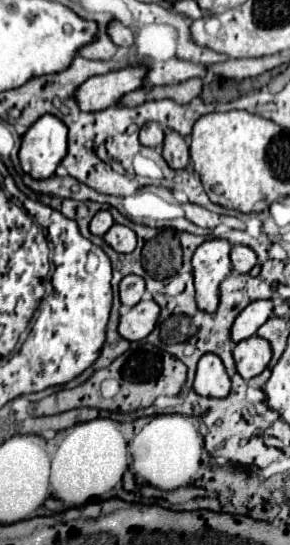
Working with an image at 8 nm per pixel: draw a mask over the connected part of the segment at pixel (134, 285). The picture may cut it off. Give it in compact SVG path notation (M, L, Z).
M127 275L125 279L121 279L121 283L119 283L121 305L133 307L143 299L143 295L145 295L145 281L141 281L141 277Z

